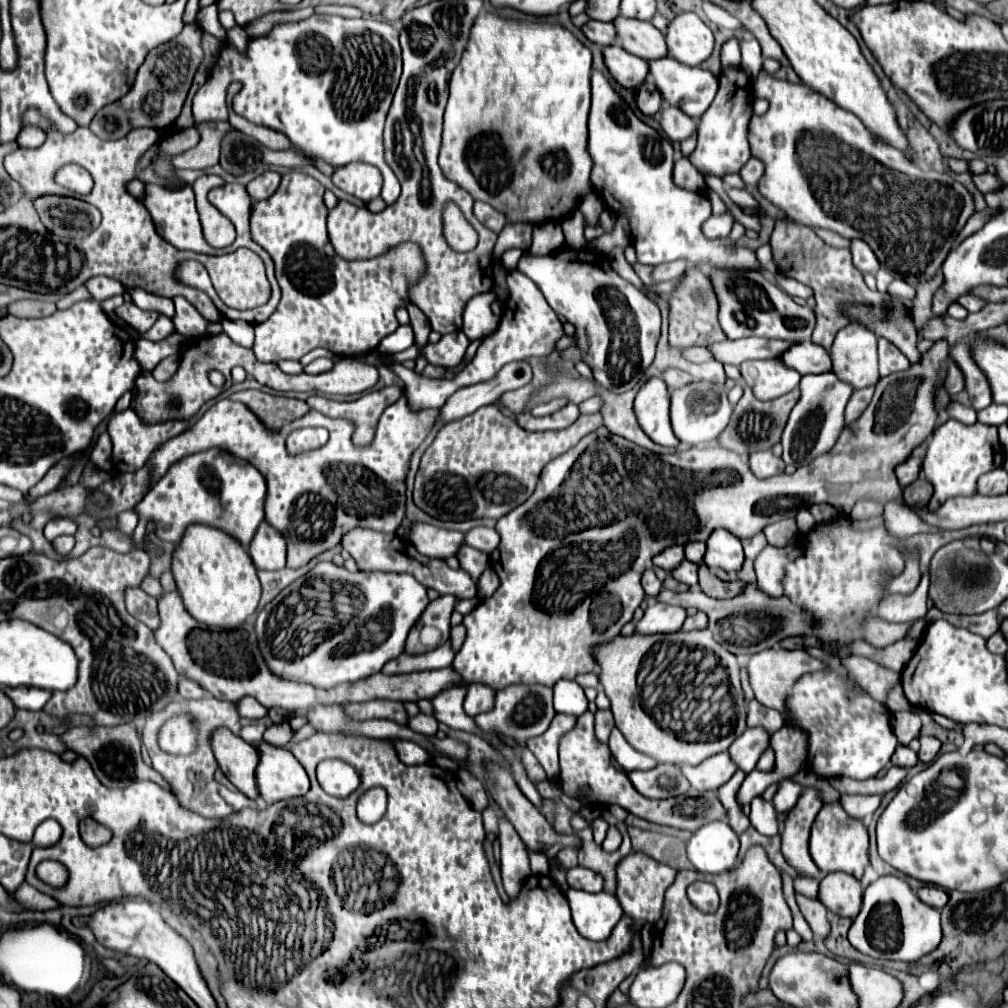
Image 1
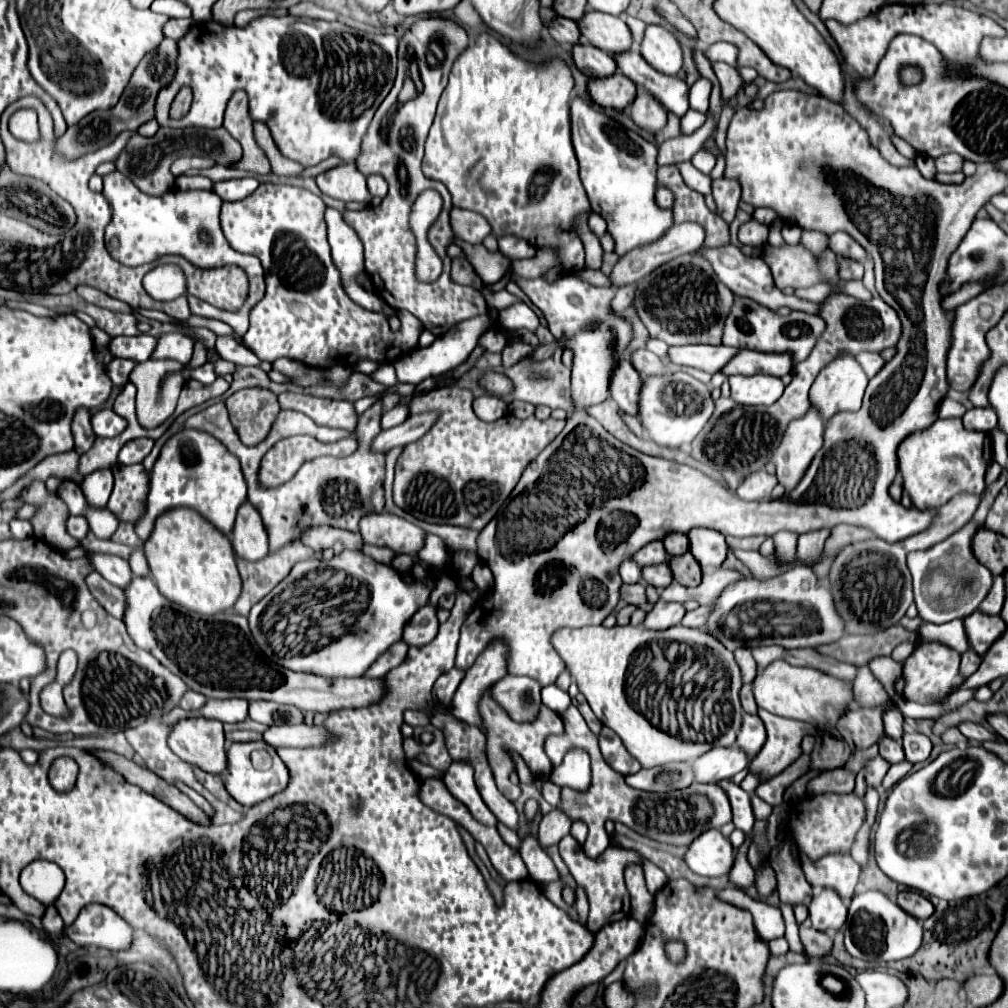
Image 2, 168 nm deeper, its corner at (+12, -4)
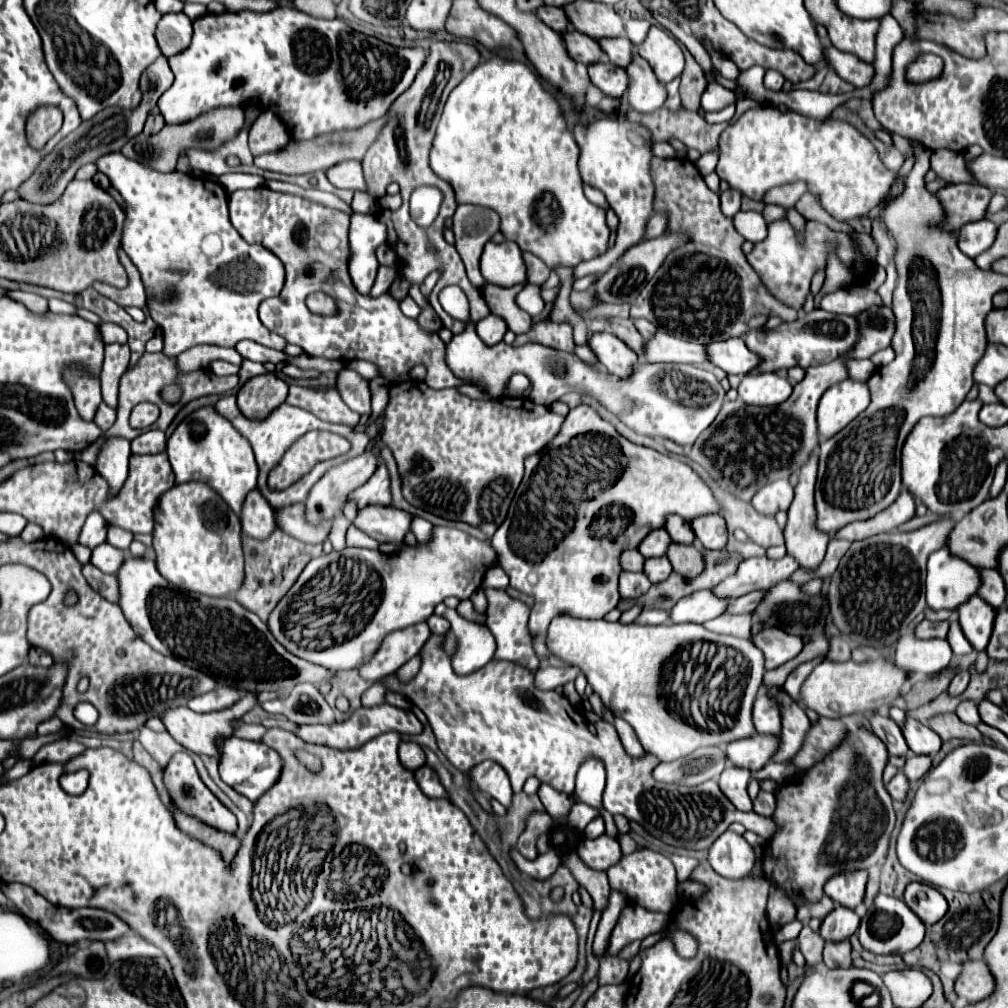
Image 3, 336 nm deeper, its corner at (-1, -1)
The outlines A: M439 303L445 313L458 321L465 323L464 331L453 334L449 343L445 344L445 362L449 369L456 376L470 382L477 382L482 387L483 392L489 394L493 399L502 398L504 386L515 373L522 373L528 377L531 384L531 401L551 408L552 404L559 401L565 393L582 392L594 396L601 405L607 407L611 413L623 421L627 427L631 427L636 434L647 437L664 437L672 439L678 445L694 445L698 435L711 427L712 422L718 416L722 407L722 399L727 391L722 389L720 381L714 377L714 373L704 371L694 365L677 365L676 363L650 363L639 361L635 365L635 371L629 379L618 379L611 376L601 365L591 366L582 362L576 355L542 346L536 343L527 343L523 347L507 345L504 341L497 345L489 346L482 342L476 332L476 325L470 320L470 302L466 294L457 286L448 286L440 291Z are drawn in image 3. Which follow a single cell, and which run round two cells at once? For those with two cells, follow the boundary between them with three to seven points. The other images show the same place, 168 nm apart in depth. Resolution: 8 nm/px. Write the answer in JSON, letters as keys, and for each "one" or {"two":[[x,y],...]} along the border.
{"A":"one"}

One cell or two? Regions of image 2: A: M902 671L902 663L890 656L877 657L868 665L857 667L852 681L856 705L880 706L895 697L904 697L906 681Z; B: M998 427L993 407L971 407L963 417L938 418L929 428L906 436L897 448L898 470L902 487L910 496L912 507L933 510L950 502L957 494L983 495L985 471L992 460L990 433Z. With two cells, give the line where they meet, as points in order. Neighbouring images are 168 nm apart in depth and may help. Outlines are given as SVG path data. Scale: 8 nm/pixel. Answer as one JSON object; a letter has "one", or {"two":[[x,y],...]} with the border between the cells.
{"A":{"two":[[868,665],[867,667],[872,675],[892,699]]},"B":{"two":[[962,417],[961,423],[967,429],[982,430],[989,433]]}}

